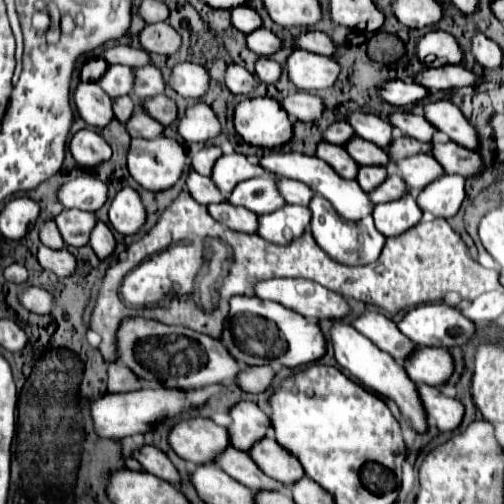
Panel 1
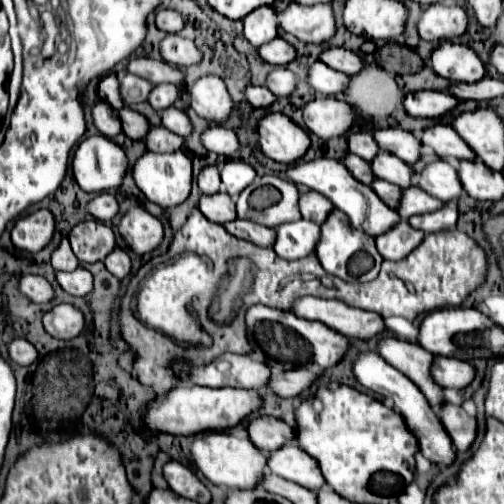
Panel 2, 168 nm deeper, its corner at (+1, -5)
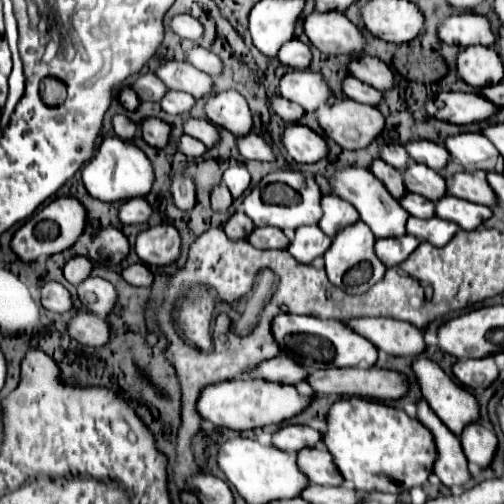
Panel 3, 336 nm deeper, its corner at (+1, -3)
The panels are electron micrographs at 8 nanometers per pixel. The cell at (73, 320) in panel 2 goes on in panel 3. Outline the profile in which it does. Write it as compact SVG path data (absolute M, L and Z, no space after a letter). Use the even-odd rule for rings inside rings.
M76 312L70 318L66 332L68 336L86 346L102 346L108 342L110 336L108 322L100 316L94 316L94 312Z

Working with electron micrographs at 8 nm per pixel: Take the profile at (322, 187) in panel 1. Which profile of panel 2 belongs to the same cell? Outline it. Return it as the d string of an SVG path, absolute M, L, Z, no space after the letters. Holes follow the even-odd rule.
M318 158L308 164L296 164L288 170L288 178L294 180L298 186L308 186L324 194L338 210L350 216L350 222L356 230L362 230L374 238L380 234L386 234L400 222L400 216L396 214L396 210L390 210L370 186L354 180L352 174L346 170L346 166L342 166L342 162L336 162L330 158Z

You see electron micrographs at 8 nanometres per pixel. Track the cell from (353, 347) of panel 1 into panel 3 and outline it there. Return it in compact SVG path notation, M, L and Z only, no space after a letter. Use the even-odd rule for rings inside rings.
M420 398L416 402L418 408L418 420L432 432L434 444L436 444L436 460L434 460L434 474L442 480L446 486L454 484L466 484L470 480L468 462L462 452L460 440L454 432L450 432L442 420L432 412L432 408Z

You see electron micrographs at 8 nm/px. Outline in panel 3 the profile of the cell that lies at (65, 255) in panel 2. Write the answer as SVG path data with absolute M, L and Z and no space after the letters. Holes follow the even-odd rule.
M74 256L70 258L66 264L64 264L64 278L70 282L70 284L80 284L86 276L90 276L90 270L92 270L92 262L84 256Z

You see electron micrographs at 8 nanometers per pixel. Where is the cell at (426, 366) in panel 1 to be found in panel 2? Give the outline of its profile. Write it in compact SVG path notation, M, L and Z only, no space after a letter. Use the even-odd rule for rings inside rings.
M436 356L432 364L432 376L442 388L466 388L474 376L476 370L470 362L458 360L458 358L446 358L446 356Z

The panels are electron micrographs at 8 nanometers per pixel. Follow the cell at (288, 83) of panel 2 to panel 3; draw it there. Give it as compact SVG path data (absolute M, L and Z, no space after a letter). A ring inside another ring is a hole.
M288 70L278 84L280 94L286 100L300 104L304 110L318 110L326 104L330 90L324 78L310 70Z

